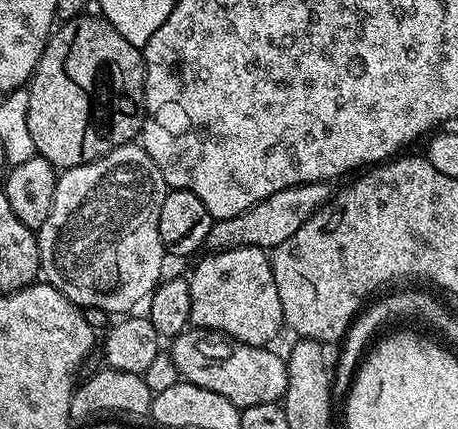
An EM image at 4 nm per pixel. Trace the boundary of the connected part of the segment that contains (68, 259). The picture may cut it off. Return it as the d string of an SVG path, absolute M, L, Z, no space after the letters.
M131 142L120 146L116 150L109 152L107 156L102 156L98 160L93 160L87 164L81 164L75 168L67 168L55 179L54 197L52 198L52 206L48 218L44 222L44 226L37 229L38 249L40 250L40 262L42 263L40 272L44 277L45 283L51 284L56 290L63 292L73 304L79 308L96 307L99 310L111 314L126 314L134 308L138 303L145 301L150 293L158 287L163 279L162 260L164 261L164 253L162 243L160 242L160 206L164 206L164 198L168 191L168 185L164 182L164 178L160 174L160 170L156 166L156 162L152 162L152 158L148 158L148 154L142 149L141 143Z

